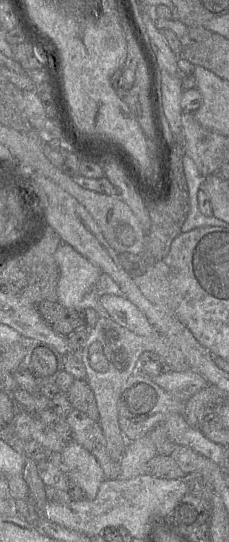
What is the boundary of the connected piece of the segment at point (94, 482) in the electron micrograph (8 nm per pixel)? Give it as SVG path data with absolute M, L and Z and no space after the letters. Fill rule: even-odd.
M75 441L66 444L61 454L68 468L68 480L84 491L86 499L93 500L101 483L106 479L96 458Z

